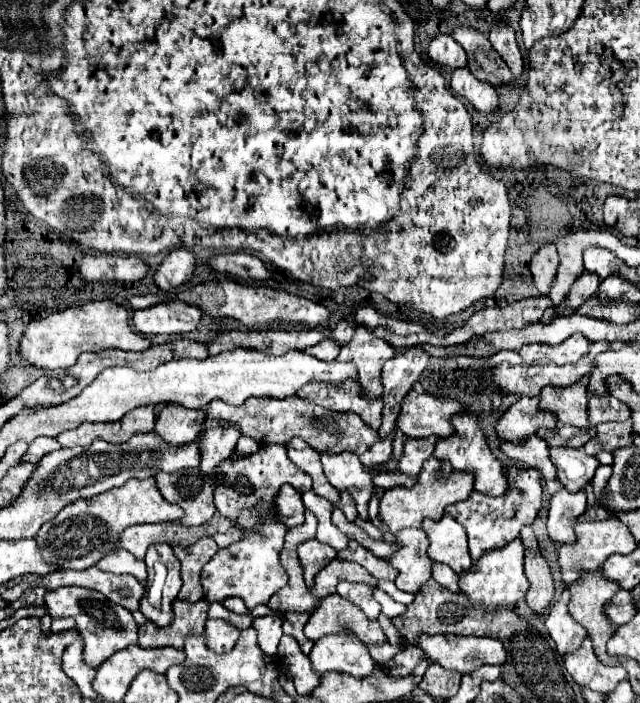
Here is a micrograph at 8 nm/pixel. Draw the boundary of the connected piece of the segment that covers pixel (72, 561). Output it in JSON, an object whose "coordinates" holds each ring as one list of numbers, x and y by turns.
{"coordinates":[[154,477,148,479,130,479,126,481,122,487,114,487,108,489,106,493,100,493,96,497,90,499,78,499,74,505,64,507,52,521,44,523,36,535,36,543,42,551,42,557,52,563,54,569,86,569,96,565,104,555,108,555,110,551,116,549,116,537,120,537,120,533,130,527,130,525,138,525,138,523,164,523,164,521,176,521,182,517,182,509,176,505,170,505,164,501,164,497,160,495]]}

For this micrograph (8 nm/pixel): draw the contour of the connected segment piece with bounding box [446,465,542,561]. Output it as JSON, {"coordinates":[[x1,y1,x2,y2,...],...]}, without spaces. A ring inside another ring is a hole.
{"coordinates":[[504,467,506,479,508,479,508,489,504,495,498,497,488,497,482,493,470,493,466,501,454,503,446,507,446,513,452,515,460,525,464,525,468,533,468,545,470,545,470,555,474,561,480,557,480,553,492,549,492,547,502,547,506,541,516,539,520,535,520,529,526,525,532,525,540,507,542,507,542,481,538,469,522,469,522,467]]}

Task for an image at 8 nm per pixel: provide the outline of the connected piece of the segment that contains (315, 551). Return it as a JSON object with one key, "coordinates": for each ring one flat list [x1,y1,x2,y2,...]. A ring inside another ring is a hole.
{"coordinates":[[312,539,298,547,298,557,304,569,304,581,308,587,314,585,314,577,336,557,336,551,328,545,320,545,320,541]]}

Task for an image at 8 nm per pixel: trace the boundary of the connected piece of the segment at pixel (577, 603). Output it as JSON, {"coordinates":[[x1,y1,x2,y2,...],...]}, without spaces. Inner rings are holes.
{"coordinates":[[580,571,580,579,570,585,570,593,572,593,570,603,568,603,570,615,572,615,582,627,586,627,588,637,590,637,592,643,594,643,594,653,596,653,596,657,598,657,602,663,606,663,606,665,618,665,618,659,616,659,616,657,610,657,608,651,606,651,606,641,608,641,608,637,612,637,614,625,604,617,604,605,612,599,612,595,614,595,618,589,620,589,620,585,616,585,616,581,608,581,600,571,594,571,594,573,592,573,592,571,586,571,586,573]]}

